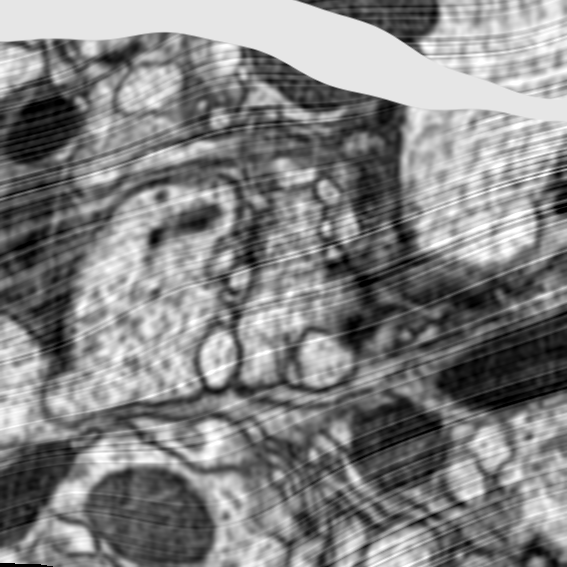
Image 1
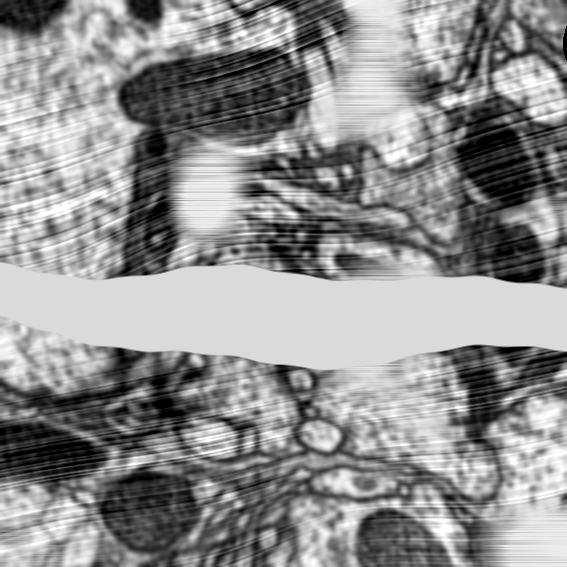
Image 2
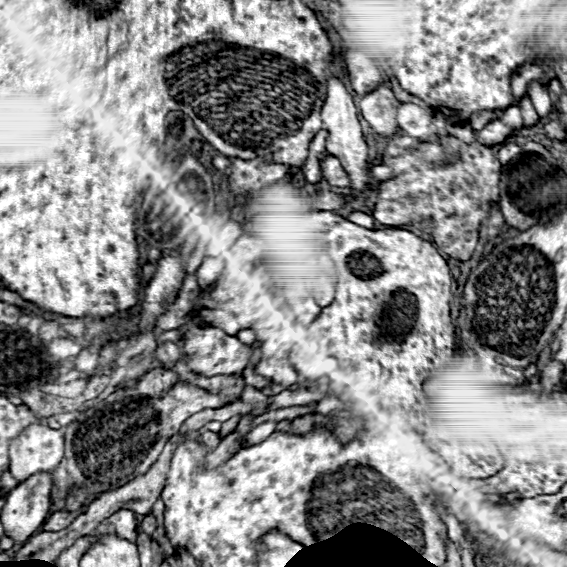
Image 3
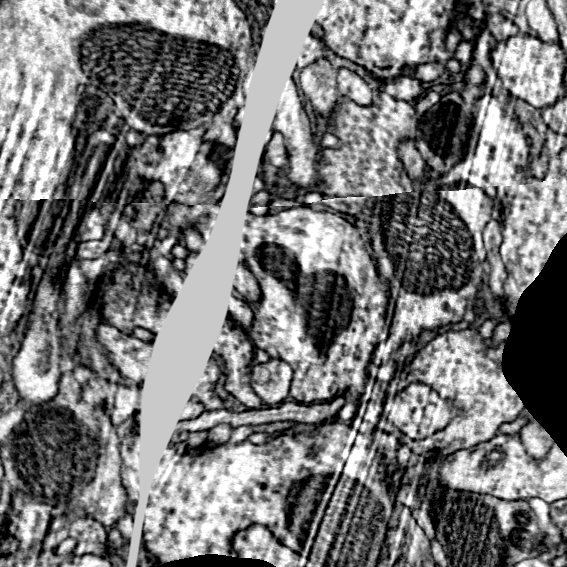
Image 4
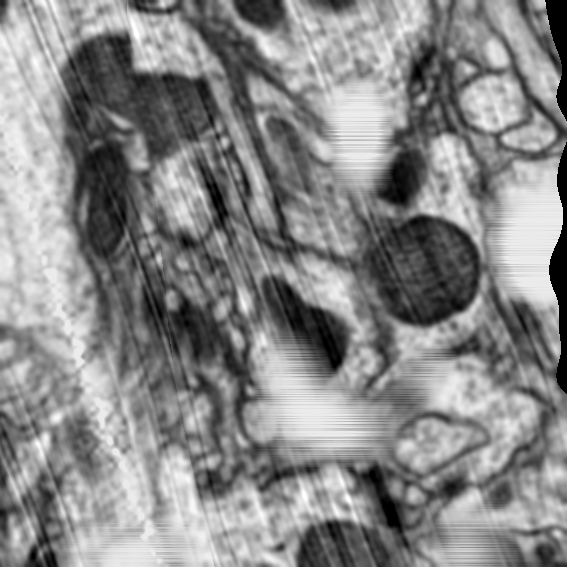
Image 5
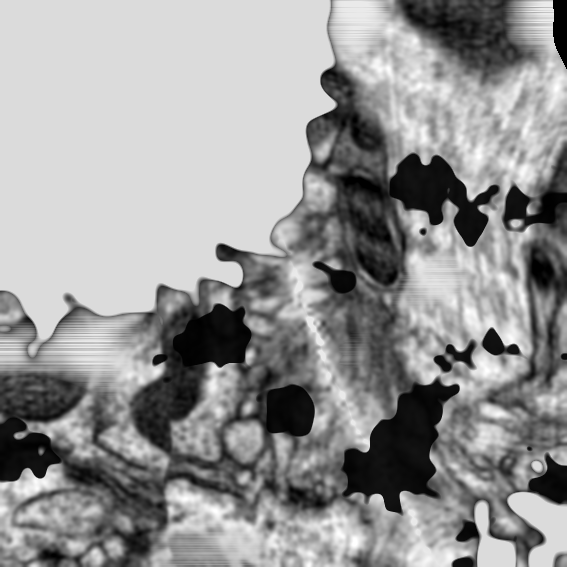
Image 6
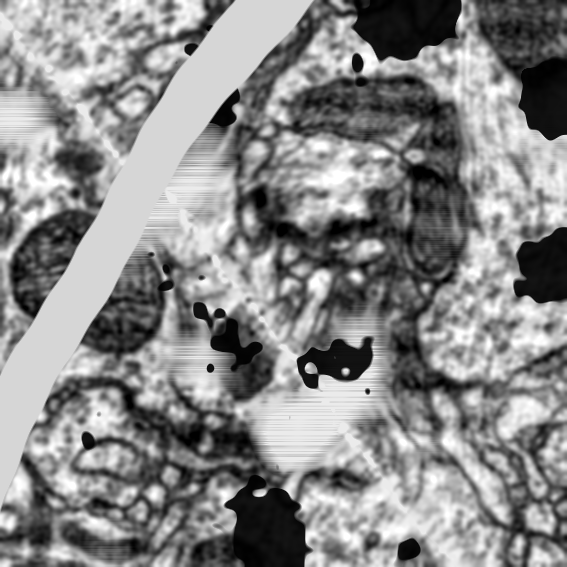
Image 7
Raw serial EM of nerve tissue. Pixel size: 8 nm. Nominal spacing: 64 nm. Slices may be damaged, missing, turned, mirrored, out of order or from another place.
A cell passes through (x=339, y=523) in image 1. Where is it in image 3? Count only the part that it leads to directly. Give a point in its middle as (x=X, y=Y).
(x=151, y=557)

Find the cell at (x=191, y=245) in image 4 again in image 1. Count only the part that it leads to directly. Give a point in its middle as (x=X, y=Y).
(x=223, y=264)

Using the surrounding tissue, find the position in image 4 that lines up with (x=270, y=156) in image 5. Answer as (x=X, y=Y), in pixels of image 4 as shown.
(x=313, y=116)

